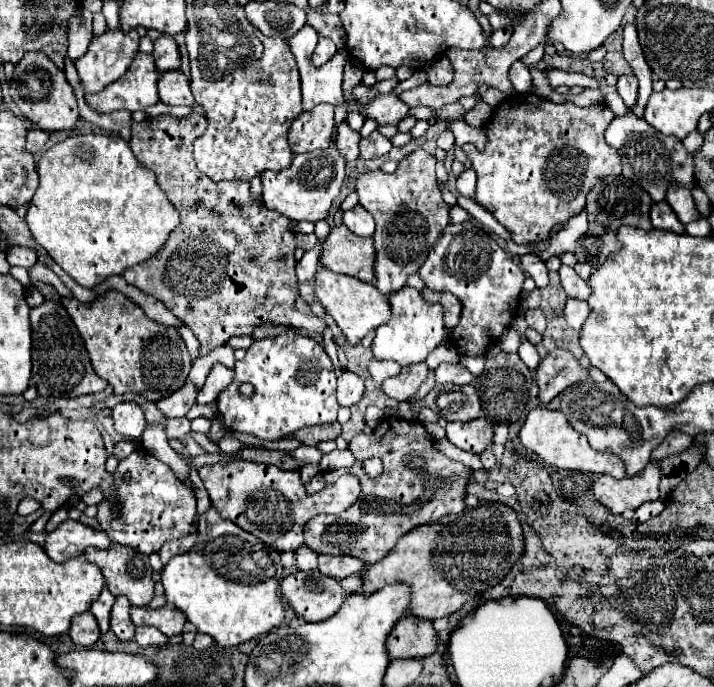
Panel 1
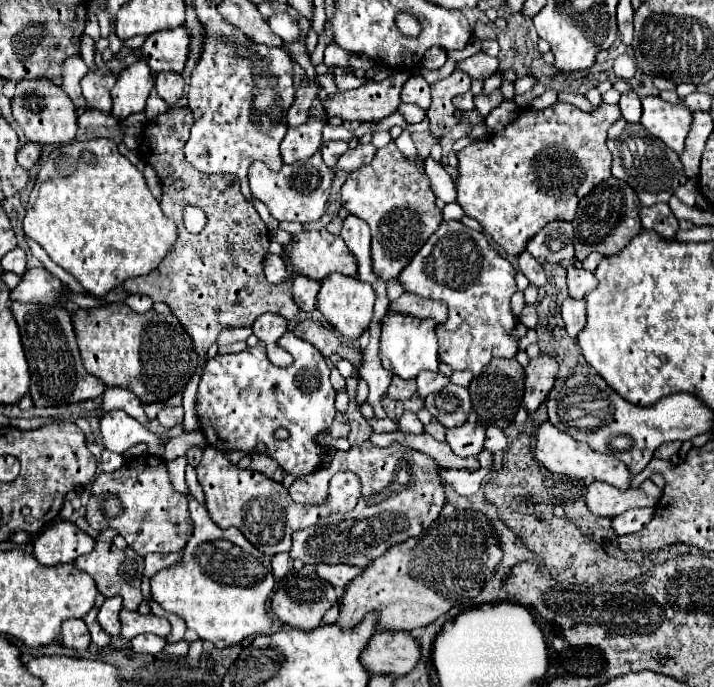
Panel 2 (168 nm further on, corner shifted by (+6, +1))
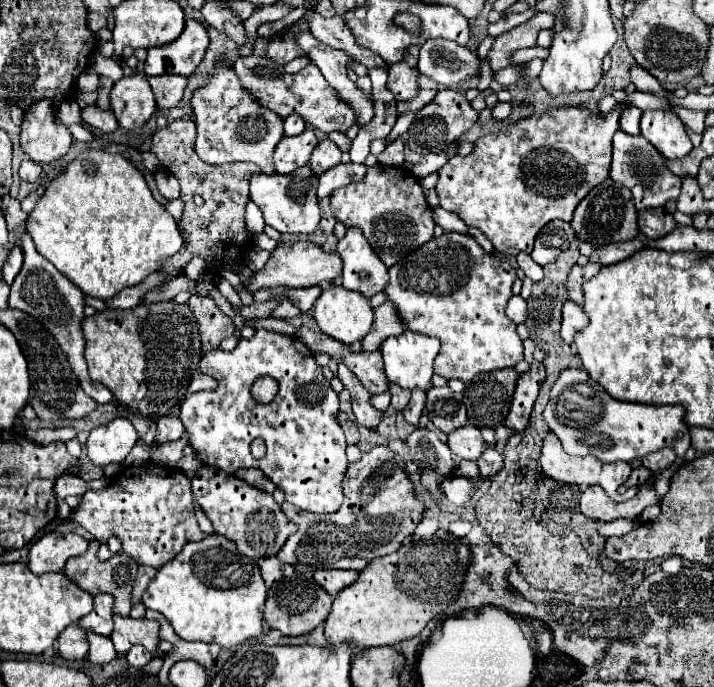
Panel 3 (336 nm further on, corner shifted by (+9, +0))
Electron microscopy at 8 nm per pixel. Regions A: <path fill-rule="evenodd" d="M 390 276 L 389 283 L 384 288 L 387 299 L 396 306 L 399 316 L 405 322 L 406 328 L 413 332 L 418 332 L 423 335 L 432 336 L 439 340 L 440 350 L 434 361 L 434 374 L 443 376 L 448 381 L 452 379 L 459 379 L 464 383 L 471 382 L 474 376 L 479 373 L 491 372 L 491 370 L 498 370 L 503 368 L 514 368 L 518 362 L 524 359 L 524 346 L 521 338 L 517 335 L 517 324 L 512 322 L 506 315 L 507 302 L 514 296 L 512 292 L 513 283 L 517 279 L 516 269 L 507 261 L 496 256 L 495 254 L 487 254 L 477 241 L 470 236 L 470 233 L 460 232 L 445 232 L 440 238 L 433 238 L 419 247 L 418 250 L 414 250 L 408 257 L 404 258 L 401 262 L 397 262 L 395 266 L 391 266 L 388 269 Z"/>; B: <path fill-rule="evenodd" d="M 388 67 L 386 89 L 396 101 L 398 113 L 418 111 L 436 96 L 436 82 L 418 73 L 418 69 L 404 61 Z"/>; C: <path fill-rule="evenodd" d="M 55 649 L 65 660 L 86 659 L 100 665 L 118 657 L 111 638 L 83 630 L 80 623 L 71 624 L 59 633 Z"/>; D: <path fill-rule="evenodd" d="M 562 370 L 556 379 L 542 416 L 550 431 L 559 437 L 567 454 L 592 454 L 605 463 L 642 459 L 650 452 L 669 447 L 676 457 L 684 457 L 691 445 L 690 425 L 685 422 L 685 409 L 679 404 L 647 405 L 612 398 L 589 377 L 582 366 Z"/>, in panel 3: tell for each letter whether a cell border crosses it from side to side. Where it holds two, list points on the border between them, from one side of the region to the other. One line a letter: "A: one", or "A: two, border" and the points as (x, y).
A: one
B: two, border (418, 73), (416, 76), (416, 93), (408, 99), (396, 101)
C: two, border (86, 631), (88, 644), (86, 658)
D: one

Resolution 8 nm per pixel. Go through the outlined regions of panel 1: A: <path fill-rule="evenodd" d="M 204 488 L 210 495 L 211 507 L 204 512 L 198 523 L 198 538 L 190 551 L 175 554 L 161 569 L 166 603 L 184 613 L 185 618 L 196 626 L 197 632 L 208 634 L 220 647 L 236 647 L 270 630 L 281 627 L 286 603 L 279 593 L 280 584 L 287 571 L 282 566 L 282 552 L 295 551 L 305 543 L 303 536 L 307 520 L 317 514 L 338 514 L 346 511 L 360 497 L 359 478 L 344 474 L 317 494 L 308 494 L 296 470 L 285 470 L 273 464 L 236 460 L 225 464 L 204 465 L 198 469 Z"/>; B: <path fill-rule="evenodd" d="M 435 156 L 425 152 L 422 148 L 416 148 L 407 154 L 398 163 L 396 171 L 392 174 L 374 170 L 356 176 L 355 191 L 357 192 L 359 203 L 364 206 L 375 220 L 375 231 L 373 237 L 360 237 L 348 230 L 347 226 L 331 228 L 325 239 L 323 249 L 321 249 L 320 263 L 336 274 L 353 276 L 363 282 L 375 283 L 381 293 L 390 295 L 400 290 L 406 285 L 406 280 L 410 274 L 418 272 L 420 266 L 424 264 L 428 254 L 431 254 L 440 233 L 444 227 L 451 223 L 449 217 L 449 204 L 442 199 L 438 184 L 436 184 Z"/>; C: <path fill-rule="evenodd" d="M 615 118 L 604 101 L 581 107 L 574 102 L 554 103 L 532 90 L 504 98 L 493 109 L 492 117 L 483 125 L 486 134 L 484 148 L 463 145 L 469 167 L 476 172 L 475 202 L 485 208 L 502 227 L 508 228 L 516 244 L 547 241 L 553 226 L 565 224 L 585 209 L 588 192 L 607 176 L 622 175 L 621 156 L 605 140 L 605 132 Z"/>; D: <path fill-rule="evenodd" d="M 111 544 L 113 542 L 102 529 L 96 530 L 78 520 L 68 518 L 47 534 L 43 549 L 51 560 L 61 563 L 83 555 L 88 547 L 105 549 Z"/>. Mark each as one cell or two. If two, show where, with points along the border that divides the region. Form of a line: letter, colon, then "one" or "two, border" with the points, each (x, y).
A: two, border (211, 507), (223, 517), (231, 519), (265, 544), (281, 552)
B: two, border (373, 237), (375, 248), (373, 272), (375, 274), (375, 282)
C: one
D: one

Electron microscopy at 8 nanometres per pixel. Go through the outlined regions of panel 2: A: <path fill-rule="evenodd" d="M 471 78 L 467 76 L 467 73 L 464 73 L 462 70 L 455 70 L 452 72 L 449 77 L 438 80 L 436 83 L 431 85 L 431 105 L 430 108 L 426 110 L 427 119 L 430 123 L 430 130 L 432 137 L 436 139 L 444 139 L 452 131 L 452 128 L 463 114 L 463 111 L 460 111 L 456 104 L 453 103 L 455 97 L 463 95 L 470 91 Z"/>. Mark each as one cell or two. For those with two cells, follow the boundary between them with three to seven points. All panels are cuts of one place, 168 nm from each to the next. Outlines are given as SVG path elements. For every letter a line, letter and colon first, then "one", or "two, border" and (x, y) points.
A: one

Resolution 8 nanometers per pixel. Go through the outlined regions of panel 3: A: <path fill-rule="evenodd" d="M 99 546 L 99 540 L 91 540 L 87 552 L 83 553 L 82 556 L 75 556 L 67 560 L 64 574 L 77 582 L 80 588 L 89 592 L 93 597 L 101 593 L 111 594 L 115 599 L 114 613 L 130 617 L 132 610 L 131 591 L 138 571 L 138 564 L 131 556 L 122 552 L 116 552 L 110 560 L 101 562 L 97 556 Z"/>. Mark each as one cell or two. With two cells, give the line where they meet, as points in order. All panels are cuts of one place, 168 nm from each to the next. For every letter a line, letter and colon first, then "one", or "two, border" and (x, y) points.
A: one

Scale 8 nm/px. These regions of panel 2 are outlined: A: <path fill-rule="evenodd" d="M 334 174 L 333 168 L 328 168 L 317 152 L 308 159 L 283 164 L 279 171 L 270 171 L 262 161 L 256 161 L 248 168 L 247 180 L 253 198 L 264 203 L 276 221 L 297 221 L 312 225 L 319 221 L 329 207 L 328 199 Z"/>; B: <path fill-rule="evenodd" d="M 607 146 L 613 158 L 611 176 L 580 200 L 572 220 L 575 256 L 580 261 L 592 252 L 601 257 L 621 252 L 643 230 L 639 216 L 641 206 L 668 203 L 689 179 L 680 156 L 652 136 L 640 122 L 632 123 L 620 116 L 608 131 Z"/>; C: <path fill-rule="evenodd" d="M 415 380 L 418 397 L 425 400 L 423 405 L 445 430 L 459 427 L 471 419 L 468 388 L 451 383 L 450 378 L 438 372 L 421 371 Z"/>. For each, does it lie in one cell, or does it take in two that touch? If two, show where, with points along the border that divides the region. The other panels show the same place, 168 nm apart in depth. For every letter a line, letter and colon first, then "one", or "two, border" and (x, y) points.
A: one
B: two, border (611, 176), (623, 180), (634, 191), (641, 205)
C: two, border (449, 382), (437, 391), (430, 393), (424, 399)

